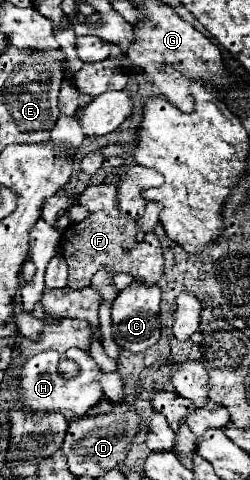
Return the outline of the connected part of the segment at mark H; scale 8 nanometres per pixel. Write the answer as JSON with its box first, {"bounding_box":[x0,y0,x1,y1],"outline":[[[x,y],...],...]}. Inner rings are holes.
{"bounding_box":[18,348,104,417],"outline":[[[70,348],[63,354],[54,350],[47,350],[44,353],[38,353],[36,357],[28,359],[26,365],[20,371],[20,381],[18,381],[18,401],[36,411],[36,413],[46,413],[46,411],[60,411],[64,415],[70,413],[70,417],[74,415],[86,415],[90,409],[94,409],[98,403],[102,403],[104,399],[104,391],[100,385],[100,375],[102,369],[94,363],[94,359],[88,353],[76,348]],[[61,356],[72,359],[74,363],[80,365],[80,375],[74,379],[64,379],[56,369],[58,369],[58,361]]]}

